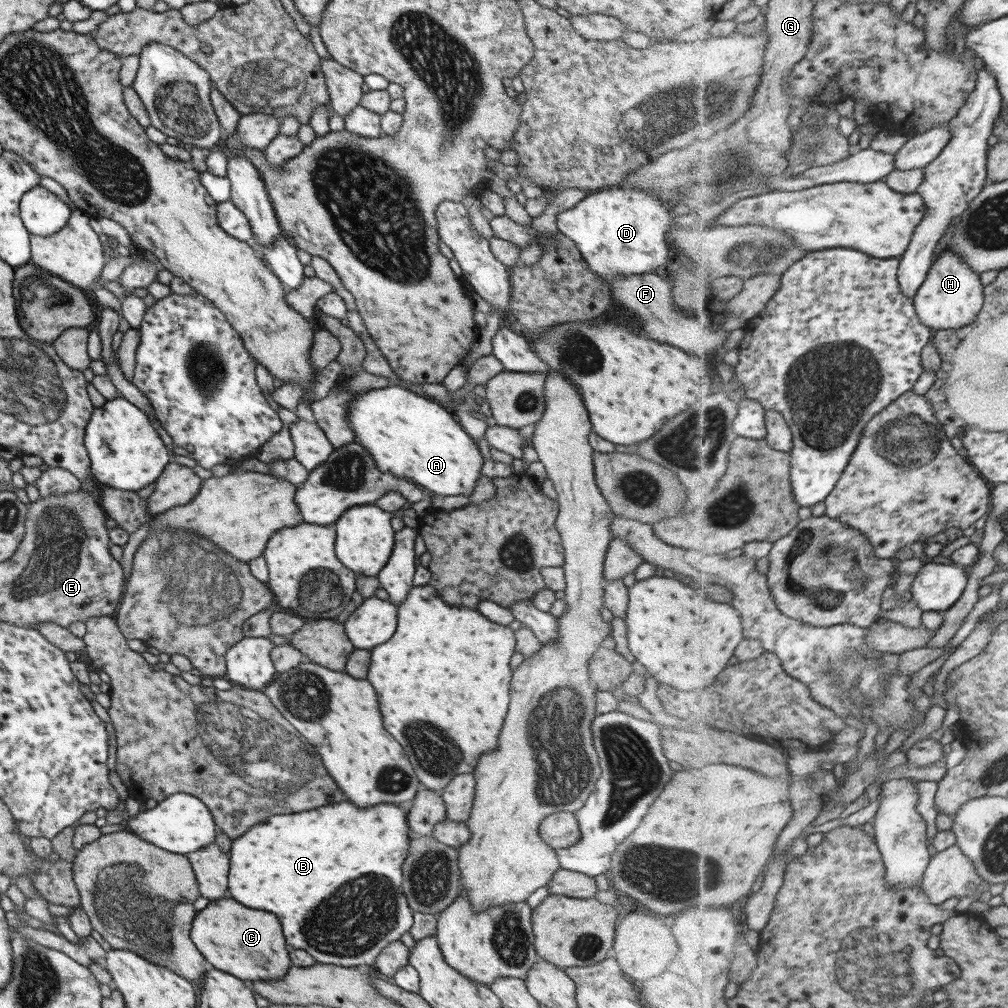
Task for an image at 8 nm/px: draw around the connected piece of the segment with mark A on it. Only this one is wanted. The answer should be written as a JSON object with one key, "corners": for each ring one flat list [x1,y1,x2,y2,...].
{"corners":[[394,385,379,390,371,389,365,394,357,394,348,402,346,423,353,433,354,441,371,455,377,470,404,482,415,483,426,494,466,496,471,494,475,480,480,477,479,469,484,459,477,446,452,416,452,410,444,409,427,397]]}

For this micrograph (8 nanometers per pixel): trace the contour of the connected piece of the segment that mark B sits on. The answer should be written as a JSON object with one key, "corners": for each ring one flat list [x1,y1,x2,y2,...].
{"corners":[[341,802,341,804,335,804,335,806,321,806,317,810,305,810,301,814,277,814,269,816,263,824,251,826,241,838,237,838,237,840,231,842,227,890,229,890,231,898,237,900,243,906,275,914,279,918,285,942,289,946,293,946,293,948,305,950,317,963,371,969,375,962,375,957,381,950,389,943,399,941,399,938,405,932,408,932,412,926,412,910,409,908,405,895,401,890,401,865,403,865,405,857,407,857,409,848,405,813,407,813,406,805,389,804,389,802,377,804,377,806,367,806,367,808,357,808,351,802]]}

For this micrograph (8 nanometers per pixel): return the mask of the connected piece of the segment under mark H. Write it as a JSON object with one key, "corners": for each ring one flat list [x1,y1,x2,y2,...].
{"corners":[[945,242,926,281,914,296,917,316,925,326,932,328,933,332,965,328,979,318,981,309,984,308,984,287,981,275,972,269,963,255,951,249]]}

